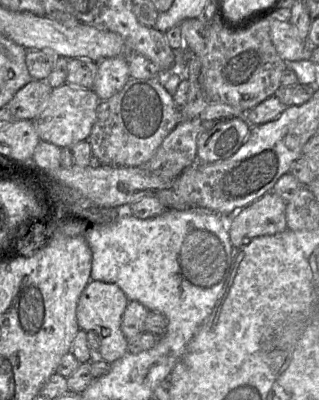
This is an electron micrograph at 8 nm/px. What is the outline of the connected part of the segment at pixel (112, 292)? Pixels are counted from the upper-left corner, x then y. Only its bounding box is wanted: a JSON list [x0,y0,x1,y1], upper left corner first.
[76,280,129,363]

